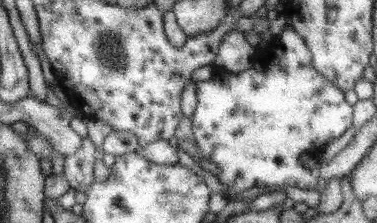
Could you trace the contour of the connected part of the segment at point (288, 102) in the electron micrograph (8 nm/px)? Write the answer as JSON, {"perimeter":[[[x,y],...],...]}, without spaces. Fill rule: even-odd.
{"perimeter":[[[288,24],[275,38],[277,44],[273,52],[265,56],[267,60],[261,72],[257,72],[257,64],[238,73],[214,67],[209,80],[195,82],[196,107],[190,116],[192,135],[201,156],[219,168],[216,178],[227,190],[227,195],[281,185],[301,192],[318,189],[317,174],[304,168],[299,156],[312,146],[326,145],[339,138],[352,126],[352,106],[345,102],[340,88],[313,68],[312,56],[304,40]]]}

